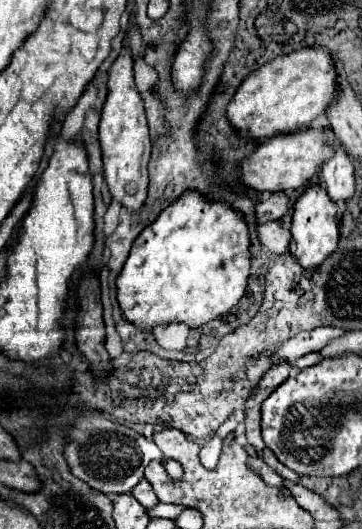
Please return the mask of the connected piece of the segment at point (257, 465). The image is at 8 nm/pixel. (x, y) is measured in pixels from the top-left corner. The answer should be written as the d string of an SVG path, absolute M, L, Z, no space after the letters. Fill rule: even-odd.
M252 457L252 459L250 459L250 465L262 475L262 479L264 479L270 487L278 487L278 489L284 487L284 479L282 479L280 475L276 475L270 467L266 467L266 465L260 461L260 457Z

